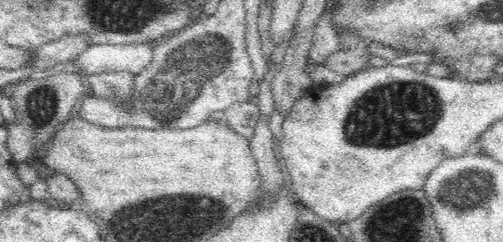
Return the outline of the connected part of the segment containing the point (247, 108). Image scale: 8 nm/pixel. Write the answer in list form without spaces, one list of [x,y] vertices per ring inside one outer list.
[[[255,100],[235,102],[235,105],[224,111],[223,120],[231,127],[231,130],[251,139],[255,134],[255,126],[262,118],[258,103]]]

